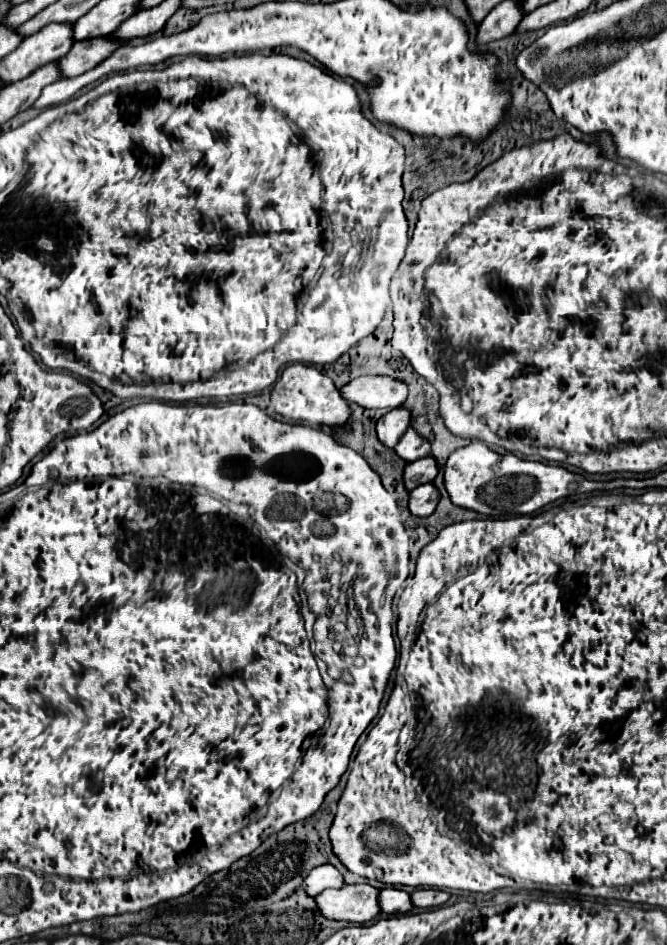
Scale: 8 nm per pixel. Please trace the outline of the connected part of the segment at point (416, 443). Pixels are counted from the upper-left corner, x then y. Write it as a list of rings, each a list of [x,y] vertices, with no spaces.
[[[409,427],[407,433],[401,437],[401,441],[395,445],[395,451],[399,457],[403,457],[405,461],[411,463],[411,461],[417,461],[417,459],[429,455],[431,443],[425,437],[421,437],[413,427]]]

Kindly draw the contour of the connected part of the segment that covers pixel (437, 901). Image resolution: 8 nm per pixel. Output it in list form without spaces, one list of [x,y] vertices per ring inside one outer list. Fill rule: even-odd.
[[[419,889],[411,893],[411,901],[415,907],[419,909],[427,909],[427,907],[437,907],[449,901],[449,893],[441,891],[441,889]]]

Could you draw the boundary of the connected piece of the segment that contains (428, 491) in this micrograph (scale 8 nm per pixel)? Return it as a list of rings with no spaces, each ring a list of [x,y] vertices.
[[[423,483],[409,493],[409,511],[417,517],[429,517],[439,505],[441,493],[433,483]]]

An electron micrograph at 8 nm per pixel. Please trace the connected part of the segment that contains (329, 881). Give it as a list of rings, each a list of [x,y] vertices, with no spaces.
[[[325,863],[325,865],[315,867],[307,875],[307,879],[305,879],[305,889],[313,897],[319,895],[321,891],[329,889],[329,887],[343,887],[343,885],[345,885],[345,881],[343,881],[341,871],[335,865],[331,865],[331,863]]]

